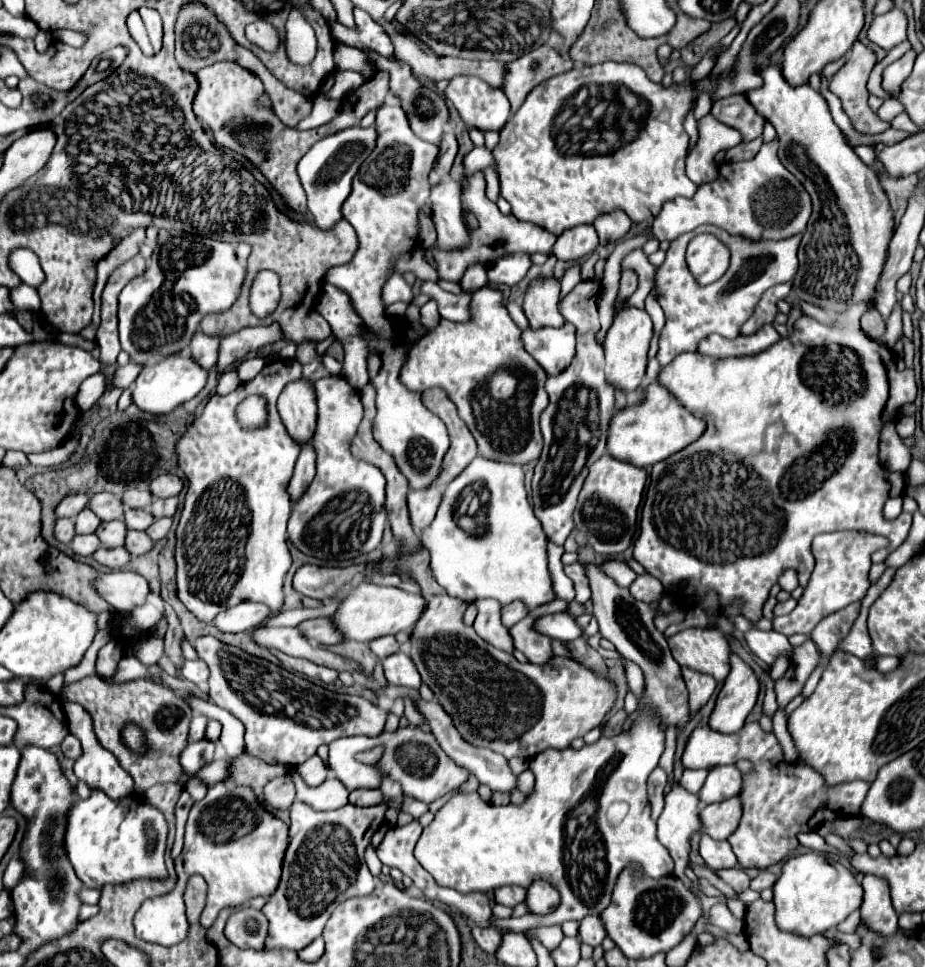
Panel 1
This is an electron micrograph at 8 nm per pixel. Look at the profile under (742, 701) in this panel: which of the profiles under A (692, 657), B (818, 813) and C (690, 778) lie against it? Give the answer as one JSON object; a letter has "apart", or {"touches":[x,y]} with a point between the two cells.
{"A":{"touches":[730,668]},"B":{"touches":[724,732]},"C":"apart"}

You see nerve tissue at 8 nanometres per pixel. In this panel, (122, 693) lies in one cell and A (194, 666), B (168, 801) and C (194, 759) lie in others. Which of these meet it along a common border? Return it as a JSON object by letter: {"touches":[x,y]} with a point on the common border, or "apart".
{"A":"apart","B":{"touches":[158,784]},"C":{"touches":[180,753]}}

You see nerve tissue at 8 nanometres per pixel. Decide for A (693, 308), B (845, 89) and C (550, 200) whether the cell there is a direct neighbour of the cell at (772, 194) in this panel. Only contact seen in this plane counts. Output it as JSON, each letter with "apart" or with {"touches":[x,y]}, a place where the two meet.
{"A":{"touches":[734,235]},"B":"apart","C":{"touches":[675,198]}}

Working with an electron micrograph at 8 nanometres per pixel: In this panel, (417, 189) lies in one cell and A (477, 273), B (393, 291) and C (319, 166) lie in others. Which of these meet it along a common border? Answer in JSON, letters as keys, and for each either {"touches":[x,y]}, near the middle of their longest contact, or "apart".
{"A":"apart","B":{"touches":[381,291]},"C":{"touches":[350,185]}}

